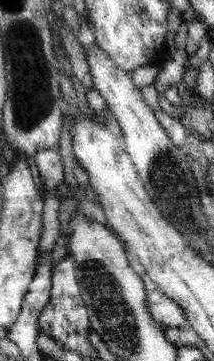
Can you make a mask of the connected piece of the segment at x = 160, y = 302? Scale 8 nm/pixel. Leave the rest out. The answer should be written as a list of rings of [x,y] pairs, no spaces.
[[[145,274],[141,276],[147,288],[148,309],[154,321],[163,323],[167,327],[184,328],[188,325],[184,312],[179,306],[169,299],[161,289],[152,282],[151,277]]]

